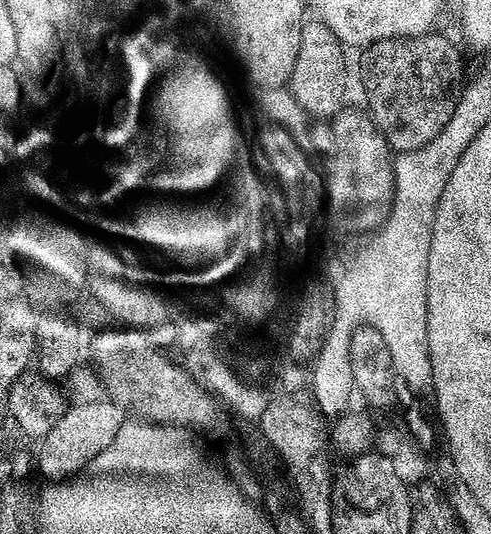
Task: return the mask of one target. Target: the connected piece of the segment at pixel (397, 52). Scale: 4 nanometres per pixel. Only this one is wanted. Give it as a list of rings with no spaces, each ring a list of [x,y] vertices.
[[[413,35],[376,41],[365,48],[366,55],[366,99],[374,114],[373,126],[377,128],[395,152],[401,153],[420,149],[428,145],[452,121],[456,107],[462,96],[462,88],[468,79],[466,67],[462,64],[464,55],[458,51],[456,43],[438,36]]]

